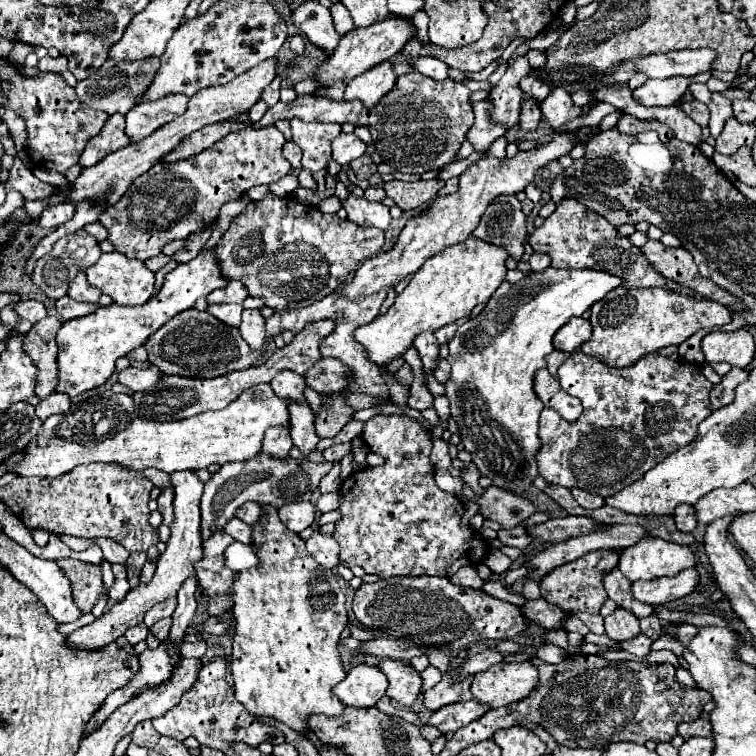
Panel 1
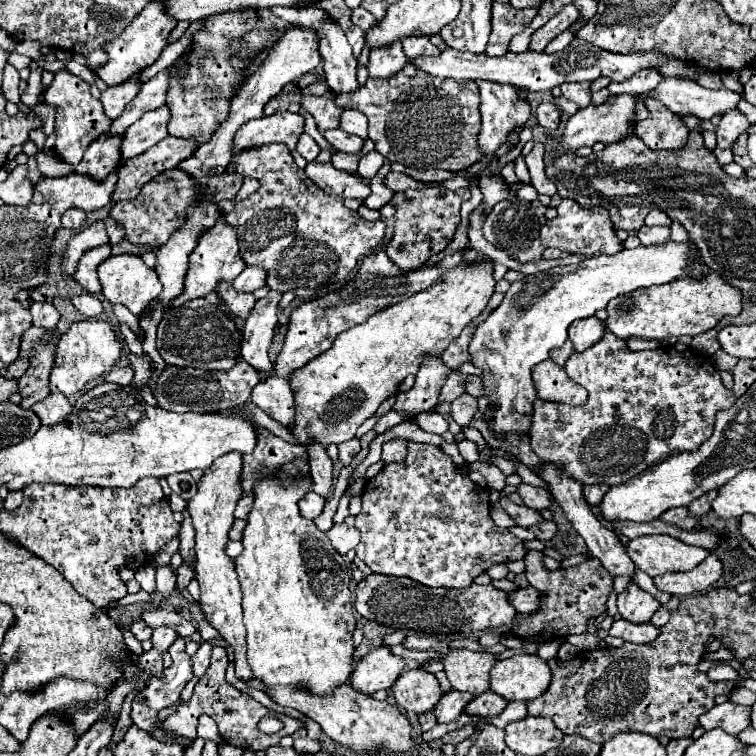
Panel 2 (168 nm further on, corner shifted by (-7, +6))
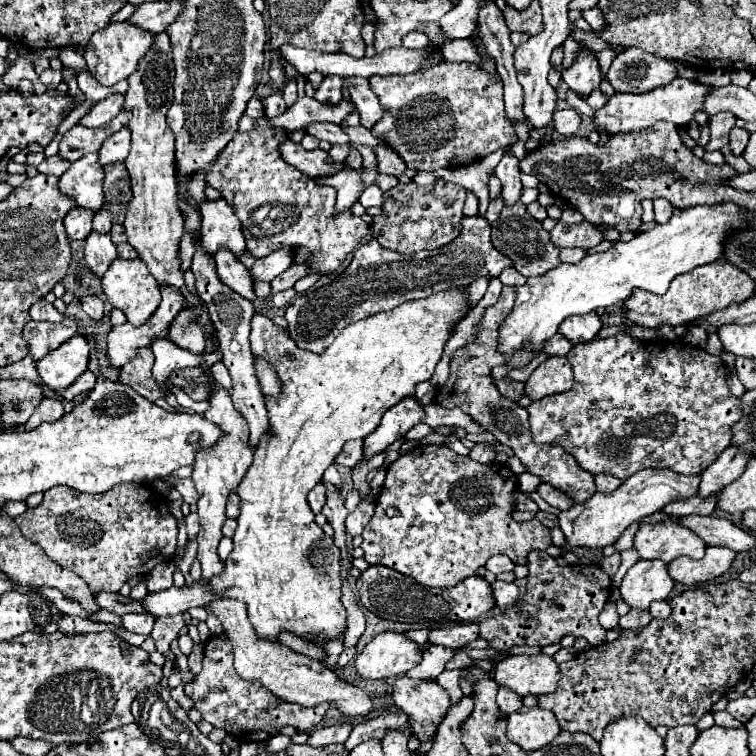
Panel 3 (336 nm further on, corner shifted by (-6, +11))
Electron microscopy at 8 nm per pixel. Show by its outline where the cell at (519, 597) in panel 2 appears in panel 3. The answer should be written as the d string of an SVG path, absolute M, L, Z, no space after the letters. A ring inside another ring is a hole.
M493 582L493 596L495 596L495 604L499 608L509 608L513 606L513 602L519 600L519 588L515 586L515 582Z

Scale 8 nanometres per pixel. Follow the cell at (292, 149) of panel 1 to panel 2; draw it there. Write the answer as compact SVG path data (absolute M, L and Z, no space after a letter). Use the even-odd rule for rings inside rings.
M302 133L300 139L298 139L298 145L296 145L296 151L306 159L306 161L314 161L320 153L320 147L318 143L308 135L308 133Z

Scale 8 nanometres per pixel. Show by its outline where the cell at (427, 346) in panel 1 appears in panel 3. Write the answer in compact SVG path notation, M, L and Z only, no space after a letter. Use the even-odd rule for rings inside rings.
M407 396L395 406L391 406L383 414L377 430L365 438L365 458L363 460L371 458L373 454L383 452L391 442L399 440L409 428L419 424L423 416L425 416L423 404L415 396Z

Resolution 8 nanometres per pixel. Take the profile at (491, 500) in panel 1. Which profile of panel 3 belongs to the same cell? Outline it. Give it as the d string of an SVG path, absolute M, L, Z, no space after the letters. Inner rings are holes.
M539 484L537 494L539 494L547 504L551 504L551 506L555 506L555 508L559 508L559 510L567 510L567 508L573 506L563 492L559 492L557 488L553 488L553 486L549 486L549 484Z

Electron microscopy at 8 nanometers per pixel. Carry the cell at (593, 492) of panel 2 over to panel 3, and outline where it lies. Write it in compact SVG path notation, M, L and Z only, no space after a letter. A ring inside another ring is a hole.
M609 474L595 476L595 486L599 492L613 492L615 488L619 488L619 484L621 484L621 480L615 476L609 476Z

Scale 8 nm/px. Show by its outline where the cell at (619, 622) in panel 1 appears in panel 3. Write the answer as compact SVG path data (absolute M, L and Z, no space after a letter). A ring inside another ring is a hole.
M639 560L627 570L619 592L629 608L649 610L651 602L669 598L673 584L667 568L659 560Z

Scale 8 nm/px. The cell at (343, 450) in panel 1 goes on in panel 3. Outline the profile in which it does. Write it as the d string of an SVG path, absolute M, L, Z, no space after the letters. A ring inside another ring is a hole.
M349 440L349 442L343 446L341 454L335 458L335 464L353 468L361 458L363 458L363 440Z

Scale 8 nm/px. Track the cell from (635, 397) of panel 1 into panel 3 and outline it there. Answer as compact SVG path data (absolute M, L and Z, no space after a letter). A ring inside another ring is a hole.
M609 336L609 338L595 338L587 344L577 344L571 348L571 352L567 354L567 360L573 366L575 372L575 384L569 392L563 394L553 394L553 396L545 396L539 398L535 402L529 404L527 412L529 412L529 424L531 424L531 436L533 442L537 444L557 444L561 446L565 452L569 452L577 464L591 472L591 474L611 474L617 476L619 480L627 480L631 474L635 474L637 470L643 468L671 468L679 474L701 474L703 468L707 468L709 464L715 462L715 456L719 456L719 452L723 452L729 446L731 440L731 430L729 426L739 420L741 412L739 412L739 398L735 398L729 392L729 386L725 382L725 366L723 360L719 356L713 356L709 352L705 352L703 348L691 348L683 342L667 342L667 340L659 340L659 342L639 342L631 336ZM689 444L699 444L699 458L697 460L689 460L683 454L683 448Z

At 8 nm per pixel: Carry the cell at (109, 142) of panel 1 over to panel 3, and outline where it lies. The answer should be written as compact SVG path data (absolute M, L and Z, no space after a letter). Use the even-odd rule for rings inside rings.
M85 154L59 178L59 188L63 194L71 194L77 206L99 210L105 202L103 180L105 170L99 164L99 154Z

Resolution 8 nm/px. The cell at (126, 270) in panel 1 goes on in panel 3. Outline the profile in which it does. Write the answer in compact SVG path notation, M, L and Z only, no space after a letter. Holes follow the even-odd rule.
M117 258L117 260L113 260L101 282L103 282L103 292L109 298L109 302L113 304L113 308L119 308L121 312L125 312L125 316L131 324L147 322L147 318L155 312L155 308L161 302L159 284L151 276L151 272L147 270L147 264L143 264L141 258L135 258L135 260Z

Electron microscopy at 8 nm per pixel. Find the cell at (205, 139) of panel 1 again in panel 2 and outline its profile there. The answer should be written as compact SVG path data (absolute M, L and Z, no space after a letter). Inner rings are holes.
M168 135L164 141L156 143L146 153L118 167L118 183L112 191L112 203L136 199L140 189L152 181L156 175L176 167L180 161L190 157L196 149L194 141Z

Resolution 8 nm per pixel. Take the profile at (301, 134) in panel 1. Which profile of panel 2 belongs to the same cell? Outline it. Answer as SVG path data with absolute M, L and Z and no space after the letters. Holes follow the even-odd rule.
M328 91L322 97L302 97L302 107L316 119L318 131L324 133L324 129L338 127L338 119L342 109L332 101L332 91Z

